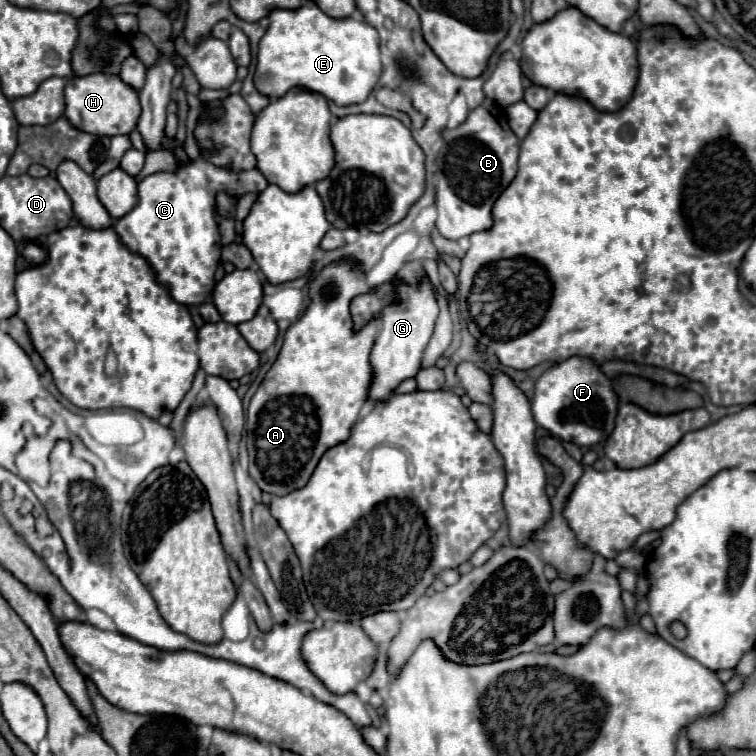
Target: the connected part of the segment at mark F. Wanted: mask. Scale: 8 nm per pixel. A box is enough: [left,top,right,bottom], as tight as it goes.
[531,356,619,446]

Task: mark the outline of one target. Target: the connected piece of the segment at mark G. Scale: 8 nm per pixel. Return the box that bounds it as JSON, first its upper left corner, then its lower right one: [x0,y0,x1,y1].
[367,278,439,402]

